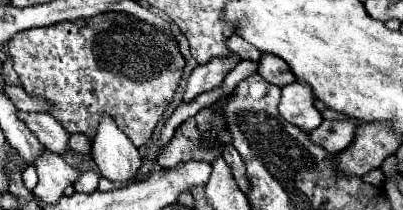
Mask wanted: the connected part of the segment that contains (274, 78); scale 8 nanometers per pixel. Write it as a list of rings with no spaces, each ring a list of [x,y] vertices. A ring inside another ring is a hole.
[[[263,54],[261,56],[261,62],[259,62],[259,70],[257,70],[267,82],[283,88],[287,84],[293,84],[295,82],[295,76],[293,72],[289,70],[287,62],[273,56],[273,54]]]

